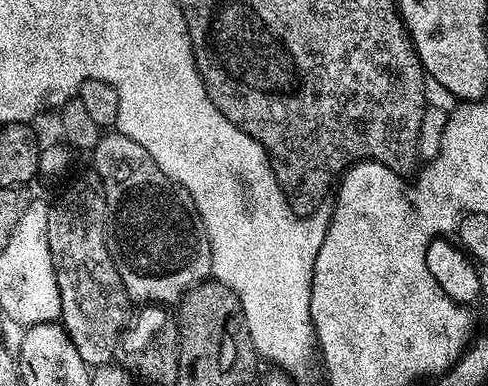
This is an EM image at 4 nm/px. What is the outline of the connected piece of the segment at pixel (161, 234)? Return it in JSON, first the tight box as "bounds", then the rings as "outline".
{"bounds":[92,131,211,305],"outline":[[[107,131],[98,139],[98,144],[92,150],[93,156],[93,171],[102,179],[106,191],[106,211],[112,214],[108,224],[110,256],[124,282],[127,296],[139,305],[177,305],[189,288],[197,288],[211,275],[210,243],[202,219],[198,217],[194,199],[188,190],[172,182],[172,178],[168,178],[168,174],[156,166],[152,154],[148,154],[140,142],[132,142],[132,138],[122,132]]]}

